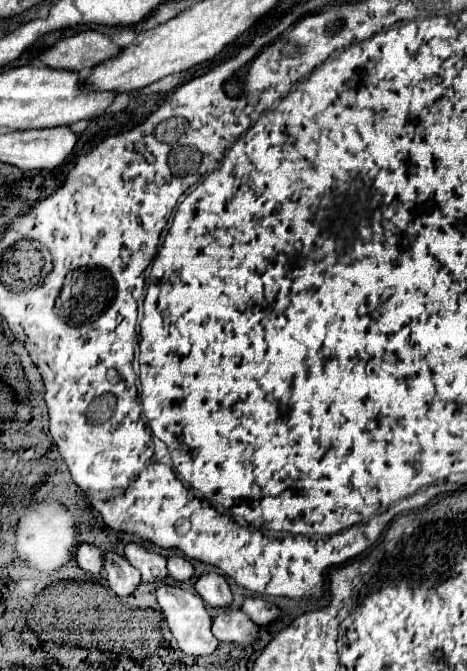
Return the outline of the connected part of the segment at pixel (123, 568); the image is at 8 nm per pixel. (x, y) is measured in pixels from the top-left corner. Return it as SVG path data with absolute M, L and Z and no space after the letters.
M116 553L104 555L104 575L106 575L110 589L120 597L132 595L136 591L136 587L140 585L138 569L134 569L126 561L126 557L120 557Z

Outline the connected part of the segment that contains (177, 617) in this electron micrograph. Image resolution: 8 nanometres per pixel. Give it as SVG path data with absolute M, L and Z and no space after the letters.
M160 585L156 589L156 597L158 597L158 605L160 605L162 615L168 621L168 627L170 627L172 635L178 641L178 647L186 655L210 655L210 653L216 651L220 641L210 631L212 617L208 615L208 611L204 607L204 601L196 593L186 591L182 587L174 587L174 585L172 587L170 585Z

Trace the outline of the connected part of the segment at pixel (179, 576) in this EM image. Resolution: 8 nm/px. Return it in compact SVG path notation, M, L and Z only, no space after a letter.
M174 555L174 557L168 557L168 573L176 581L184 583L184 581L190 581L194 577L194 567L188 559Z

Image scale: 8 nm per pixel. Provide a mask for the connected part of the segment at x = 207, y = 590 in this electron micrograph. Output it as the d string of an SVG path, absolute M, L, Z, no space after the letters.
M208 573L200 577L196 581L196 591L210 607L228 607L232 603L232 591L226 579L218 573Z

